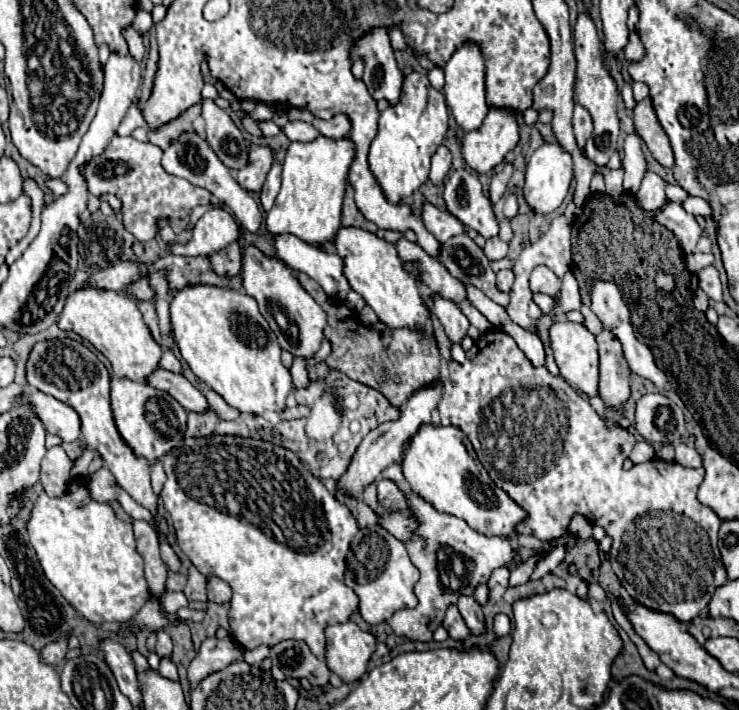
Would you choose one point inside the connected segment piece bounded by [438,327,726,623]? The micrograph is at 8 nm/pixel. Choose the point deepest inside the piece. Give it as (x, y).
(542, 443)

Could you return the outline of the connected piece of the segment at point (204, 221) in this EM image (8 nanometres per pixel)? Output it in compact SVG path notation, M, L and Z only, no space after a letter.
M210 207L194 225L190 243L184 245L182 255L204 255L224 249L238 239L238 225L230 211L224 207Z

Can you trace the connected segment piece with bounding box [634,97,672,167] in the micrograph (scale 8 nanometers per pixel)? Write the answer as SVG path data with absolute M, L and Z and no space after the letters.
M648 97L640 101L634 109L634 127L636 127L636 133L646 141L654 159L664 167L672 167L670 165L670 139L666 131L662 129L654 113L652 101Z

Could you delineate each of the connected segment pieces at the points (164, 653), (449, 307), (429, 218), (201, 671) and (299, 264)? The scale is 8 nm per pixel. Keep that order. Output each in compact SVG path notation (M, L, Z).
M158 631L156 653L158 653L160 659L164 659L164 657L172 657L172 639L170 639L164 631Z
M432 293L430 299L434 301L434 303L432 303L432 313L440 319L440 323L442 323L442 327L444 327L446 335L450 337L450 341L460 343L462 337L466 335L468 327L470 327L466 315L460 311L460 307L458 307L454 301L450 301L450 299L442 297L442 295Z
M424 203L420 207L420 217L424 221L424 227L440 241L448 241L454 235L462 235L464 233L464 225L460 225L460 221L456 221L454 215L450 215L448 211L440 211L438 207L434 207L432 203Z
M232 637L226 639L206 639L194 657L194 661L188 667L188 683L190 689L194 689L202 679L206 679L214 671L226 669L230 663L238 661L242 657L244 649L232 641Z
M292 235L274 237L274 247L282 261L318 281L328 297L346 299L350 283L344 275L344 261L336 253L316 249Z

